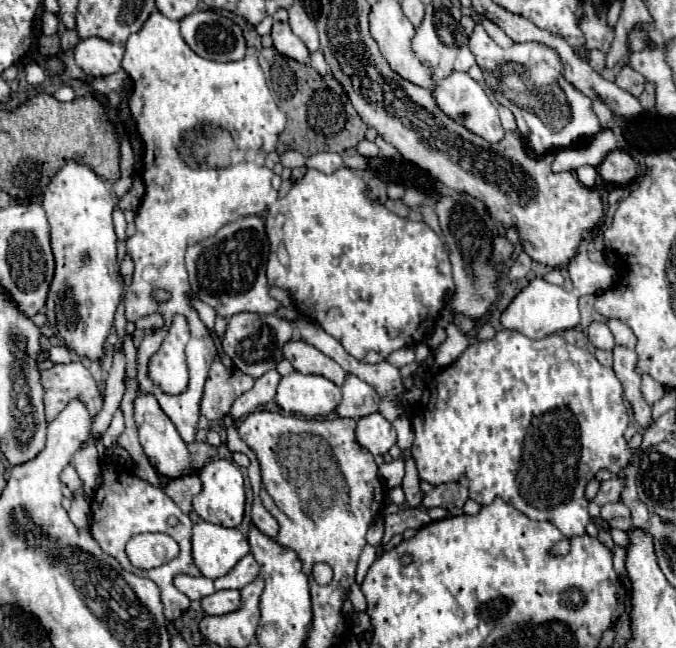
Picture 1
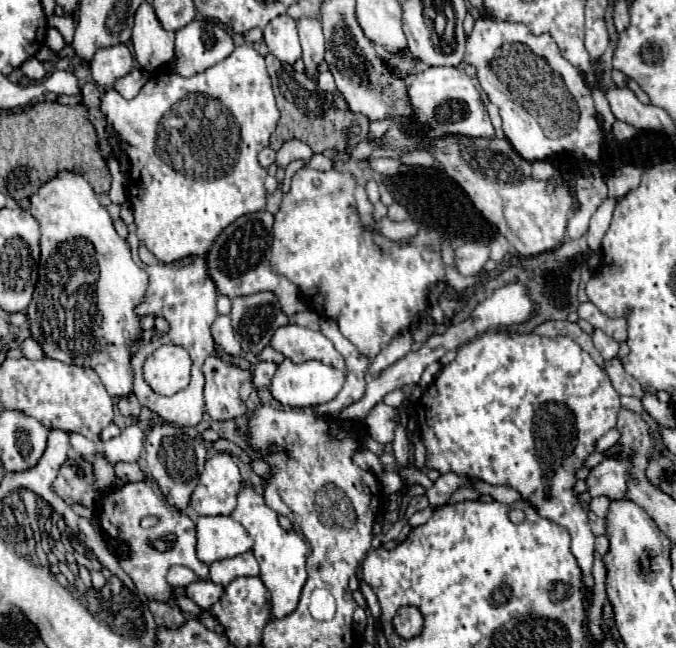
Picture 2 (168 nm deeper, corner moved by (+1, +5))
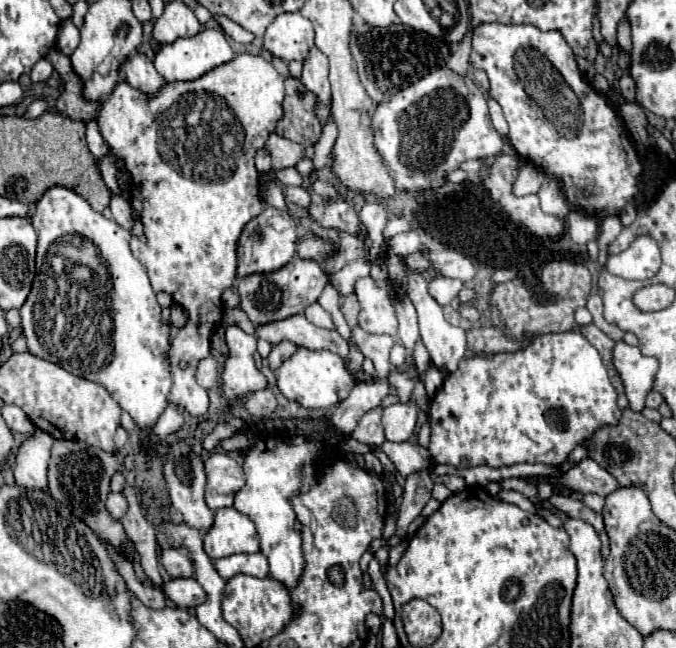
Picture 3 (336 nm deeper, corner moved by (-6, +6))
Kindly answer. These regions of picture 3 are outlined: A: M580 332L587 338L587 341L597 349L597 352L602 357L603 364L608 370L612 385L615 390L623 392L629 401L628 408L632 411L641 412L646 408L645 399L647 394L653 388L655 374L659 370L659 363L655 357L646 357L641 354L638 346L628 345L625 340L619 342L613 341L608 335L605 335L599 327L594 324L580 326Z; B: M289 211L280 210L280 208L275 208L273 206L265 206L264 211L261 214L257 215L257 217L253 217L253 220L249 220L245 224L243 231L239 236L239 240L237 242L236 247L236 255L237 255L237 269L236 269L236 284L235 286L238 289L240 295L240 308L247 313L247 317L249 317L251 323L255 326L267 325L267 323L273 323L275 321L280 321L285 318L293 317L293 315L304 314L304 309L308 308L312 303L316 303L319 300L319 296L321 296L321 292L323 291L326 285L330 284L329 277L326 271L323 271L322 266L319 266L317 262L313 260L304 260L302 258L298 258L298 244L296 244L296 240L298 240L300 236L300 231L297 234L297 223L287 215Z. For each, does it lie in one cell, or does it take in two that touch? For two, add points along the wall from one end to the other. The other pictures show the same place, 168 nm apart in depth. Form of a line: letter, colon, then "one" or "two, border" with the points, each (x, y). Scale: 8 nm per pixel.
A: two, border (616, 342), (611, 351), (611, 361), (621, 379), (622, 391)
B: two, border (296, 257), (272, 272), (253, 273), (237, 279)

